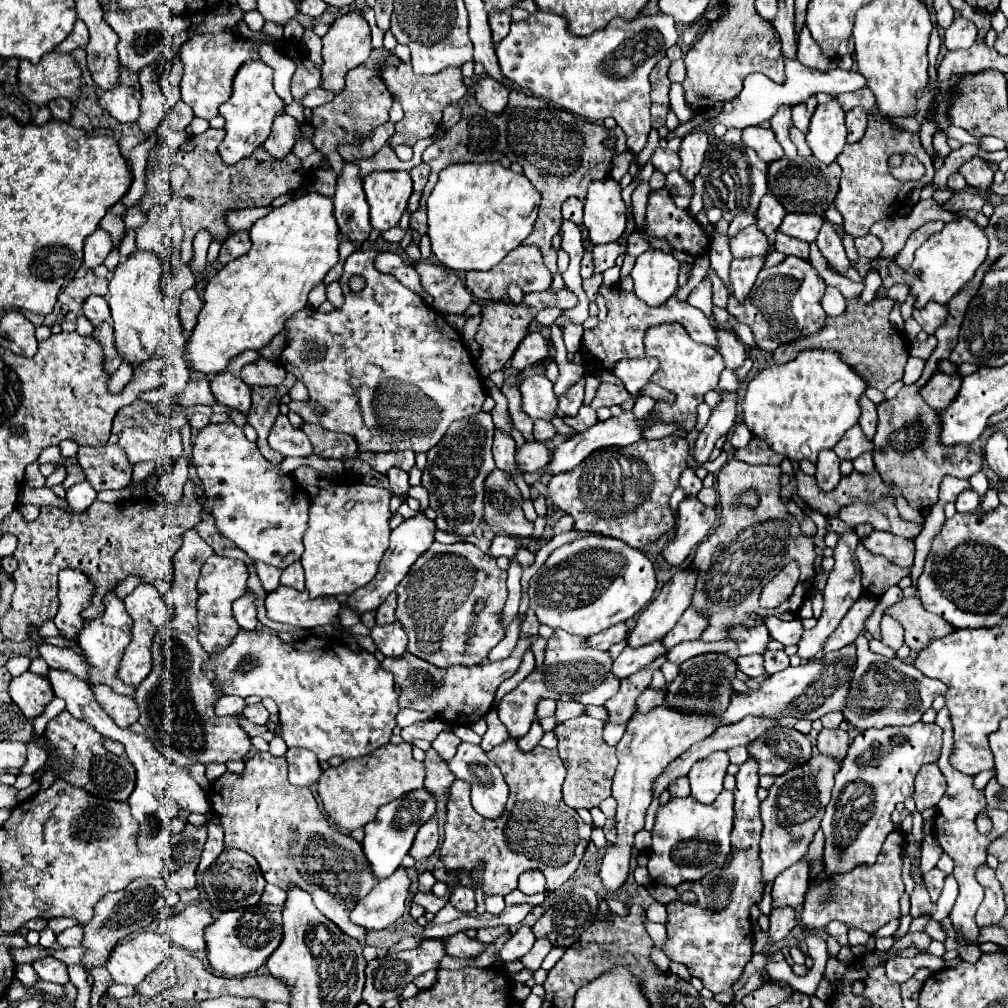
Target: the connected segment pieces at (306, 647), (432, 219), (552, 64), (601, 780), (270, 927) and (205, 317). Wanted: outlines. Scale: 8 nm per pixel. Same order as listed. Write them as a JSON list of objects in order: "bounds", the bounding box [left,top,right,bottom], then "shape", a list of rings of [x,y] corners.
[{"bounds":[204,630,398,762],"shape":[[[240,630],[226,648],[216,650],[204,662],[204,672],[214,674],[214,688],[220,694],[234,694],[240,698],[260,696],[272,698],[280,708],[280,734],[292,748],[312,750],[320,762],[338,756],[342,760],[370,754],[372,750],[390,742],[398,714],[398,694],[394,692],[392,674],[380,668],[380,662],[370,652],[354,652],[340,638],[308,636],[304,640],[282,642],[276,634],[262,630]]]},{"bounds":[428,162,540,272],"shape":[[[500,162],[456,164],[440,172],[440,180],[428,198],[428,236],[436,260],[452,272],[490,270],[506,258],[510,250],[520,246],[532,232],[540,206],[540,194],[526,176],[514,174]]]},{"bounds":[496,10,678,154],"shape":[[[536,10],[528,20],[512,22],[508,36],[496,44],[496,56],[502,74],[532,96],[546,98],[560,108],[580,114],[588,122],[612,116],[626,132],[630,152],[638,154],[652,130],[650,70],[678,40],[678,28],[668,14],[636,16],[630,22],[612,18],[600,32],[574,36],[566,30],[562,16]]]},{"bounds":[554,716,618,810],"shape":[[[578,716],[554,728],[554,734],[558,738],[558,752],[568,770],[564,786],[562,786],[564,802],[576,810],[594,808],[604,798],[610,796],[610,786],[618,766],[618,758],[616,758],[616,748],[604,742],[602,728],[604,728],[604,722],[592,716]]]},{"bounds":[204,906,282,978],"shape":[[[248,906],[248,910],[222,912],[204,930],[210,966],[220,976],[228,976],[228,978],[244,976],[248,972],[258,970],[280,944],[280,926],[282,926],[282,916],[278,910],[268,912],[258,906]]]},{"bounds":[184,192,340,376],"shape":[[[310,192],[292,202],[286,202],[280,208],[274,208],[266,218],[260,218],[250,228],[252,248],[248,254],[228,262],[208,284],[204,290],[204,308],[198,314],[198,324],[184,346],[184,360],[190,364],[192,372],[214,376],[228,368],[228,364],[246,350],[260,350],[272,342],[276,334],[284,330],[286,320],[300,312],[306,306],[308,292],[324,280],[328,270],[338,262],[338,244],[340,232],[334,220],[332,200]]]}]

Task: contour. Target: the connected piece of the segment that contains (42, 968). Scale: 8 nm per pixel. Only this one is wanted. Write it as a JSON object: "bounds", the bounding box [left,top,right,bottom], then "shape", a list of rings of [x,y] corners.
{"bounds":[32,956,68,984],"shape":[[[44,956],[32,962],[34,972],[38,974],[40,980],[48,980],[48,982],[56,982],[56,984],[66,984],[68,982],[68,970],[66,964],[56,960],[54,956]]]}

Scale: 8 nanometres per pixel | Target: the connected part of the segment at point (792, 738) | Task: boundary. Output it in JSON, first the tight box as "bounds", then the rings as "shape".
{"bounds":[748,726,812,776],"shape":[[[776,726],[772,730],[766,730],[760,738],[756,738],[756,742],[748,746],[748,752],[760,764],[758,774],[778,776],[784,774],[784,770],[806,762],[812,754],[810,748],[812,746],[808,736],[796,732],[794,728]]]}

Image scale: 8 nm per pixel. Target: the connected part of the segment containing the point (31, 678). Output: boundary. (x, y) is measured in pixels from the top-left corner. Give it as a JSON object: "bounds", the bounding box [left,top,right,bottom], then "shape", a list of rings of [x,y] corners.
{"bounds":[10,670,54,720],"shape":[[[28,670],[26,674],[10,682],[10,698],[18,704],[26,718],[34,720],[44,712],[46,704],[54,698],[52,684],[48,682],[48,678],[42,678]]]}

